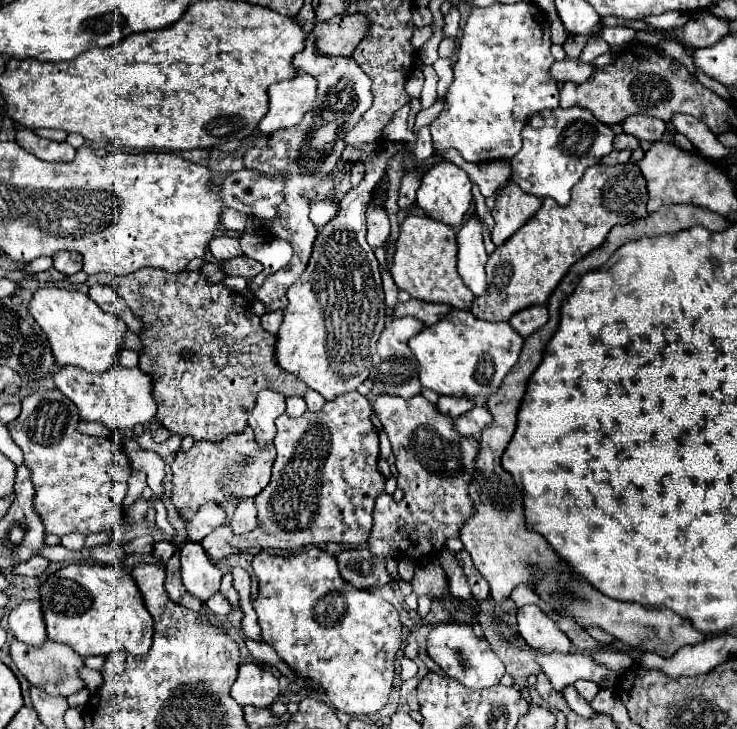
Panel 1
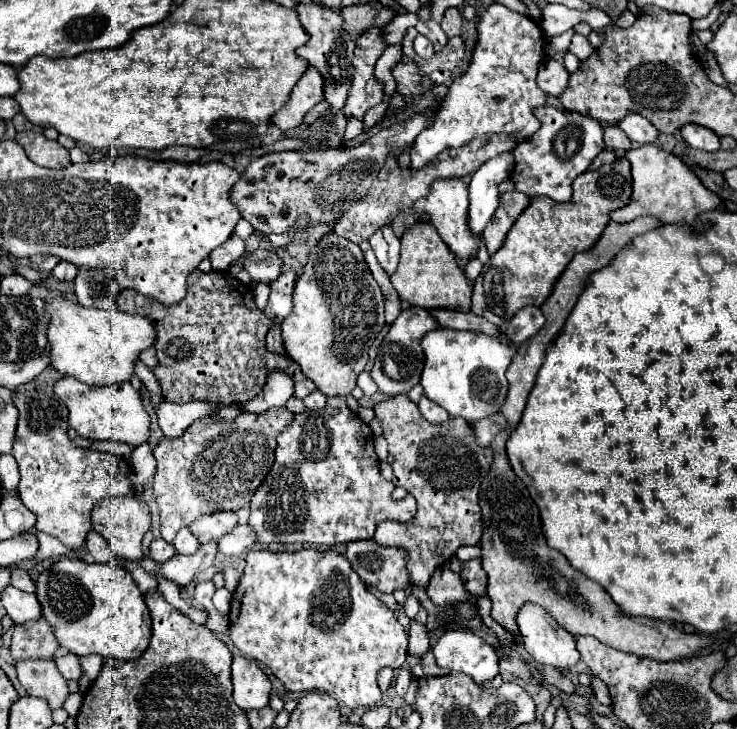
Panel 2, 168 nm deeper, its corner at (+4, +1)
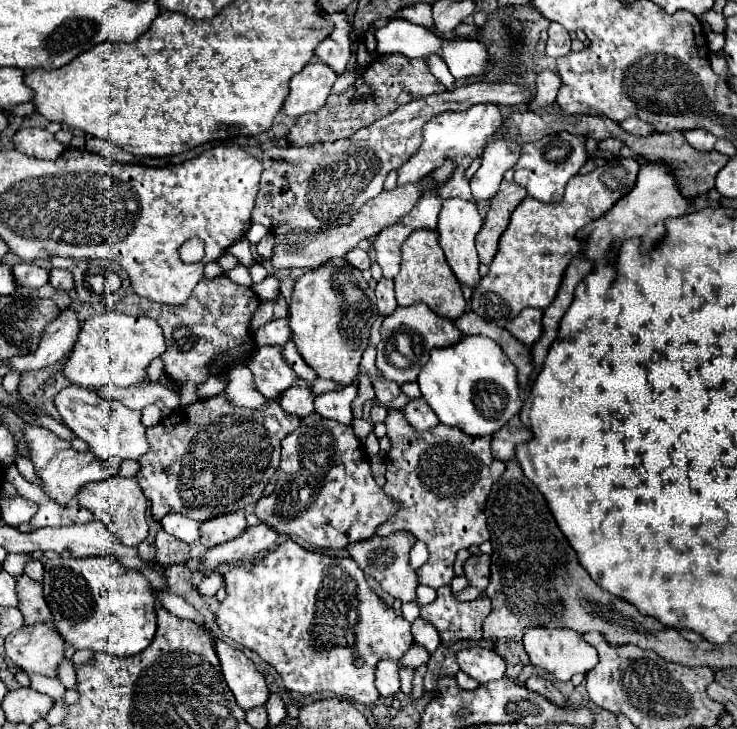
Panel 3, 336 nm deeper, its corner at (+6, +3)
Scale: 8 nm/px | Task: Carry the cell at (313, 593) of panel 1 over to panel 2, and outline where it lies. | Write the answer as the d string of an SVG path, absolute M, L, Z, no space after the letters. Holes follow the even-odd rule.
M334 550L248 552L242 580L232 596L230 640L244 656L268 666L286 690L324 690L352 710L364 706L374 708L380 702L382 690L376 682L378 672L384 666L400 668L406 660L408 648L408 634L404 626L398 624L394 612L372 592L368 592L364 582L352 570L348 558Z

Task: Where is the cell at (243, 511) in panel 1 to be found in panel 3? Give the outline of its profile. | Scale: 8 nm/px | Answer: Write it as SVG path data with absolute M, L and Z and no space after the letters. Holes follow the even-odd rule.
M258 524L258 526L250 526L244 536L238 536L236 540L230 540L228 544L216 546L206 550L206 554L202 556L202 566L198 568L204 574L214 572L220 564L228 564L228 562L236 562L236 560L244 560L244 558L252 558L272 546L276 546L280 534L270 528L268 524Z

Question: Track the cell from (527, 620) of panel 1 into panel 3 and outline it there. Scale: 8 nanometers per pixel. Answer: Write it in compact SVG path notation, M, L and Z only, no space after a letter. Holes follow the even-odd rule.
M528 628L528 632L524 632L524 650L534 666L544 668L560 682L568 682L574 674L586 674L598 662L598 652L568 628Z

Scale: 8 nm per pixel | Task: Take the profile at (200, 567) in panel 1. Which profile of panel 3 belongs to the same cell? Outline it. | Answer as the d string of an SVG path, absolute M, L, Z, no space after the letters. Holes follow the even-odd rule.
M168 514L162 518L162 530L166 530L168 534L176 536L178 540L184 540L184 542L196 542L198 540L198 524L196 520L184 516L184 514Z

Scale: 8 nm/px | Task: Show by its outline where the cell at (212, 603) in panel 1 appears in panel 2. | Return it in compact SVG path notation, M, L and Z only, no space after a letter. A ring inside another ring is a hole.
M220 588L216 590L212 602L214 602L214 608L220 612L220 614L228 614L230 612L230 598L232 594L226 590L226 588Z

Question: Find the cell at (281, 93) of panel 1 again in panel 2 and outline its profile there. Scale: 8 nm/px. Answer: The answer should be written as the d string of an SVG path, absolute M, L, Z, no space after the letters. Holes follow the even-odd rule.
M310 66L290 92L286 104L272 114L270 122L280 130L296 128L302 122L304 114L318 102L322 102L322 76Z

